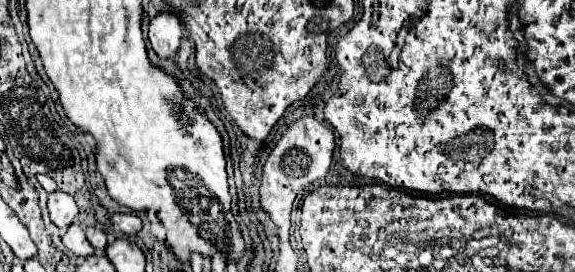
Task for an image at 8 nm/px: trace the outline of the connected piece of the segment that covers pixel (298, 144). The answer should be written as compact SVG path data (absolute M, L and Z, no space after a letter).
M303 115L301 119L293 121L287 131L281 135L277 145L267 157L267 163L263 165L263 179L261 179L261 205L263 209L271 215L271 221L277 225L277 231L281 233L281 249L289 249L291 209L297 193L311 185L313 181L321 179L327 175L331 167L331 157L333 157L335 141L333 141L333 131L317 121L315 117Z

